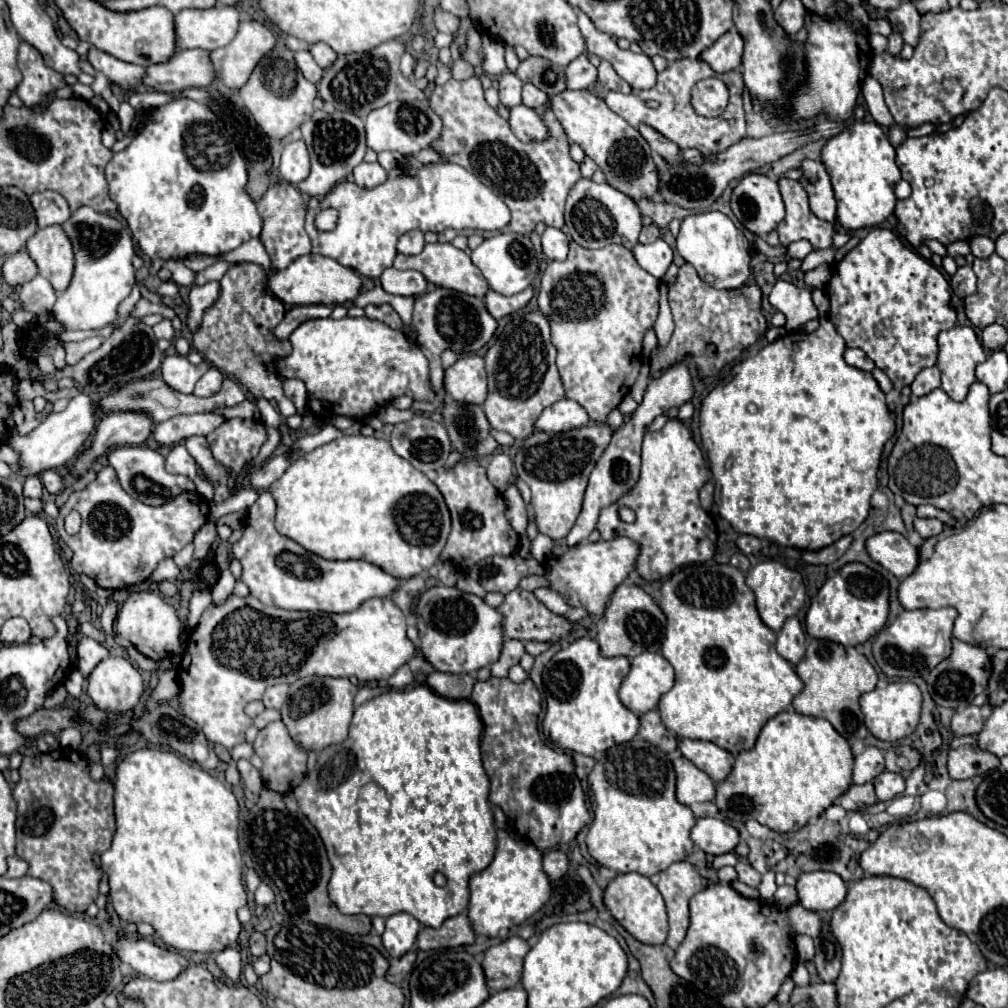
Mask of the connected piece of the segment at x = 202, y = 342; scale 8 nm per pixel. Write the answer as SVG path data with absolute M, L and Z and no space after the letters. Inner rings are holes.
M232 264L220 280L218 300L204 312L200 328L194 332L194 348L206 356L210 364L236 378L254 398L276 400L280 414L294 416L298 414L292 400L282 392L282 382L276 372L276 358L288 356L292 346L290 340L278 340L274 328L284 320L286 308L278 298L268 298L264 286L266 272L258 264ZM244 292L242 302L234 302L232 296Z

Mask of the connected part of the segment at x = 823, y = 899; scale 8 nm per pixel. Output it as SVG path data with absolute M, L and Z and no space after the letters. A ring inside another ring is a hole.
M804 872L796 880L798 902L812 912L834 910L846 898L846 884L834 872Z

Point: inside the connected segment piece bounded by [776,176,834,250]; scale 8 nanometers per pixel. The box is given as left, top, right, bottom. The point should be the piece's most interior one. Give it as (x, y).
(800, 222)

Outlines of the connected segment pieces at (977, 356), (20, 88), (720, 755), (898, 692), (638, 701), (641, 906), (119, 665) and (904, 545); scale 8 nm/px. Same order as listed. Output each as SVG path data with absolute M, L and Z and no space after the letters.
M954 326L938 334L938 368L942 372L942 390L954 398L964 400L968 386L976 380L974 368L986 360L986 352L970 326Z
M20 42L18 48L18 68L22 72L22 82L16 86L16 94L22 98L26 106L38 104L48 92L56 88L64 88L64 78L48 68L40 56L40 52L28 42Z
M678 738L678 750L682 752L684 758L688 758L692 764L696 764L696 768L706 772L714 782L724 780L728 776L728 772L732 770L734 756L712 742Z
M890 682L886 686L878 686L872 692L862 694L860 706L864 712L864 724L872 736L886 742L898 742L910 736L920 720L920 704L922 694L914 682Z
M642 652L630 660L630 672L622 680L620 700L634 714L644 714L658 706L658 700L674 684L674 670L662 654Z
M628 872L618 874L604 890L604 906L610 910L610 914L616 918L616 922L630 932L638 942L642 944L664 944L668 936L668 920L666 920L666 908L662 894L658 888L642 874Z
M108 656L88 676L86 692L100 710L126 712L132 710L142 692L142 676L128 658Z
M878 532L866 538L868 556L892 572L896 578L904 578L916 570L918 556L916 546L912 546L898 532Z

